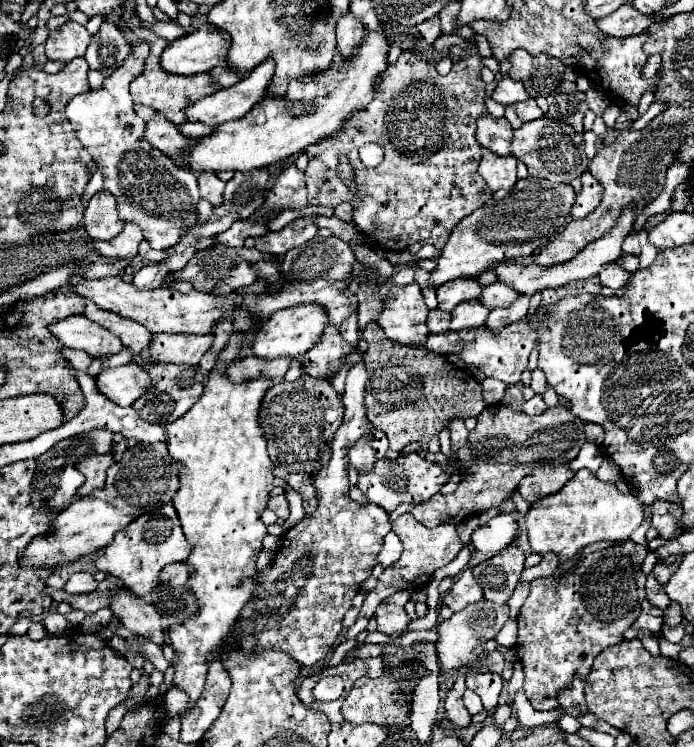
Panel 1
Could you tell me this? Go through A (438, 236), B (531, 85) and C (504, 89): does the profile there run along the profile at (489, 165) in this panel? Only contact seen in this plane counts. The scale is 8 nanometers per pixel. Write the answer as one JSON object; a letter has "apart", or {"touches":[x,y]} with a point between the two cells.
{"A":{"touches":[480,174]},"B":"apart","C":"apart"}

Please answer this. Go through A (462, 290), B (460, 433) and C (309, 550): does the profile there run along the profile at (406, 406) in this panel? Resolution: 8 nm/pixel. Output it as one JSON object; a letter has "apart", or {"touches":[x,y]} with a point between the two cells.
{"A":"apart","B":{"touches":[454,419]},"C":{"touches":[364,391]}}

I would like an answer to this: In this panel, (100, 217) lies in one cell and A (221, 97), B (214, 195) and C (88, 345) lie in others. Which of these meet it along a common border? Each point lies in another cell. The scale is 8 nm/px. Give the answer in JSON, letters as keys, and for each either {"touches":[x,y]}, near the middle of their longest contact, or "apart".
{"A":"apart","B":"apart","C":"apart"}

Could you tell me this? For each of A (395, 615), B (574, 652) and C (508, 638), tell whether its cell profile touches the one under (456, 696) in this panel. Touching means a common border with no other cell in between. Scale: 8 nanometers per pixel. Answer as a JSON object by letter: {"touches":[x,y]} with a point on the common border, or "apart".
{"A":"apart","B":"apart","C":"apart"}

